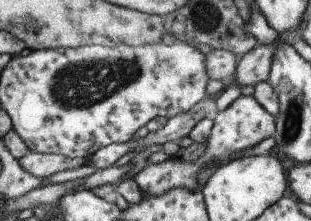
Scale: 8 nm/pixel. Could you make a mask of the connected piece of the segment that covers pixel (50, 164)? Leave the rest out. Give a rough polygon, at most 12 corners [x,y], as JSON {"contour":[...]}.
{"contour":[[31,153],[18,162],[27,173],[44,179],[61,170],[88,165],[54,153]]}

